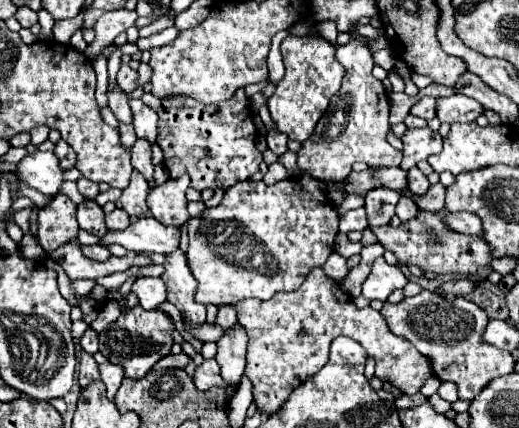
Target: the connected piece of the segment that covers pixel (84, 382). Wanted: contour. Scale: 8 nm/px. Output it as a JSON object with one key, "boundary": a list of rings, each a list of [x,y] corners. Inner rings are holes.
{"boundary":[[[82,353],[82,357],[80,357],[80,373],[78,373],[78,379],[80,379],[80,387],[82,389],[86,389],[90,383],[94,383],[94,381],[100,379],[98,363],[88,353]]]}

